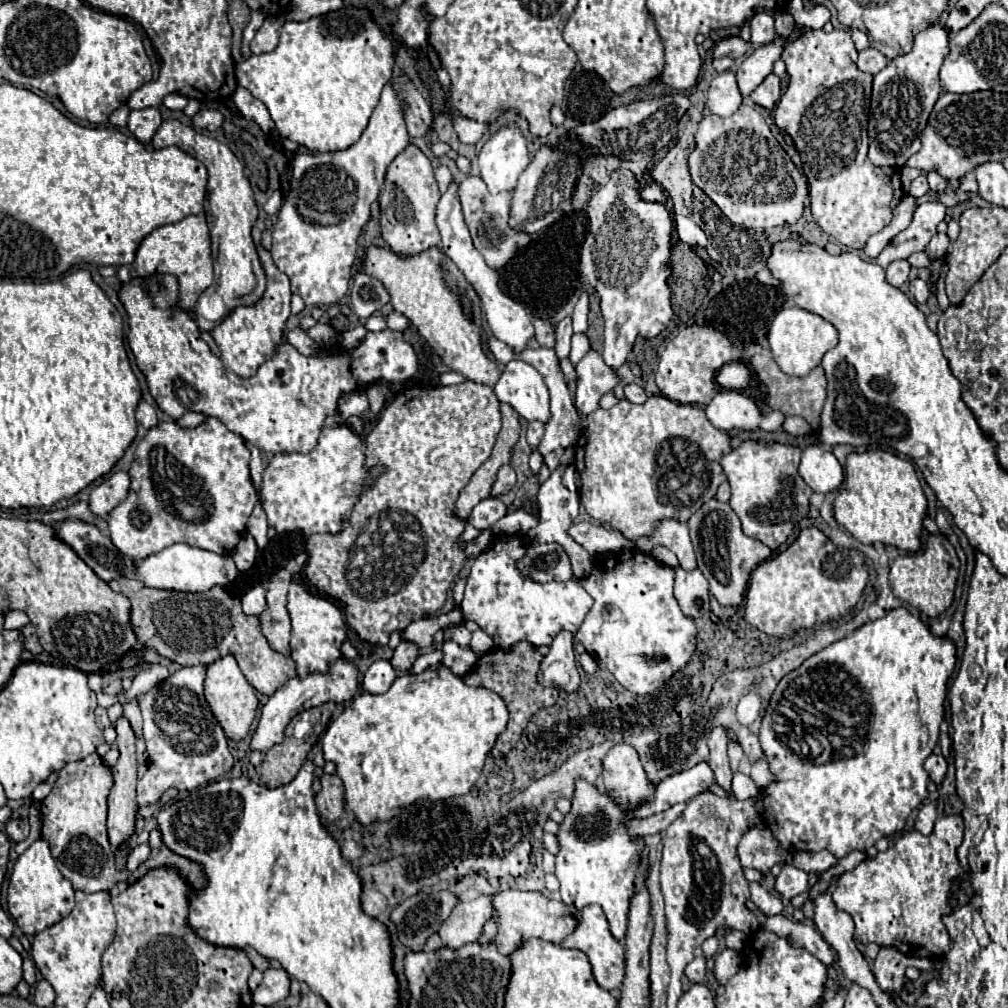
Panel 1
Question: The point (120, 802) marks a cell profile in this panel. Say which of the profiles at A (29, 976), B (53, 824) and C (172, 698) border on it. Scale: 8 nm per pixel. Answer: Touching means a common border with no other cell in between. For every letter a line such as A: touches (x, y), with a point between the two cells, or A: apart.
A: apart
B: touches (107, 810)
C: touches (136, 792)

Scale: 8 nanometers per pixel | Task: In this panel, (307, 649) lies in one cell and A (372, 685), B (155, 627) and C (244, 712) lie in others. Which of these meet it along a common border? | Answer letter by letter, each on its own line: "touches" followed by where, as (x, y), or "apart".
A: apart
B: touches (295, 665)
C: apart

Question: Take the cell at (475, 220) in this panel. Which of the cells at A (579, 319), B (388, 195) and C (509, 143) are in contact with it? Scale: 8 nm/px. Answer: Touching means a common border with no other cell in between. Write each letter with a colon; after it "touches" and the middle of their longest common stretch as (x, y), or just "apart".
A: apart
B: apart
C: touches (488, 188)

